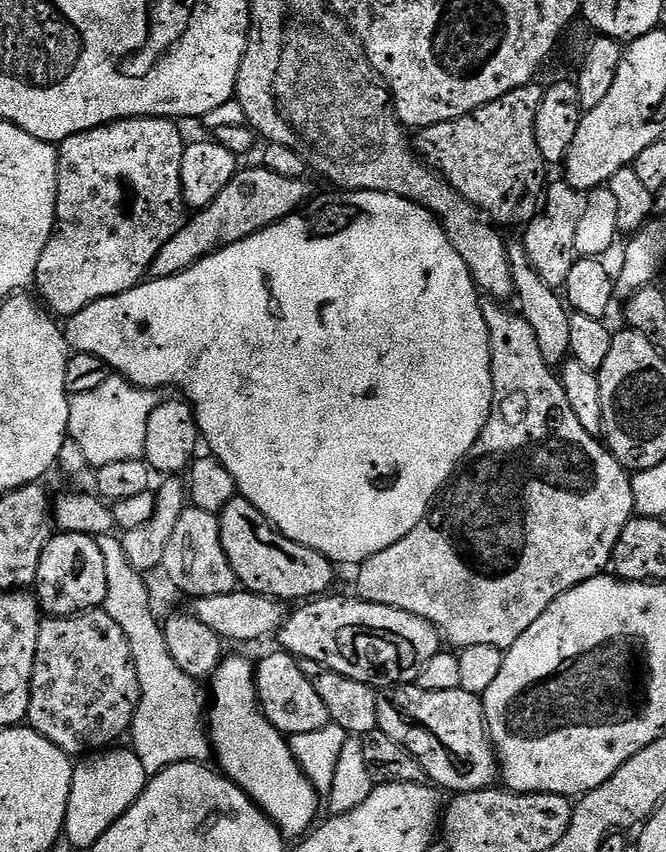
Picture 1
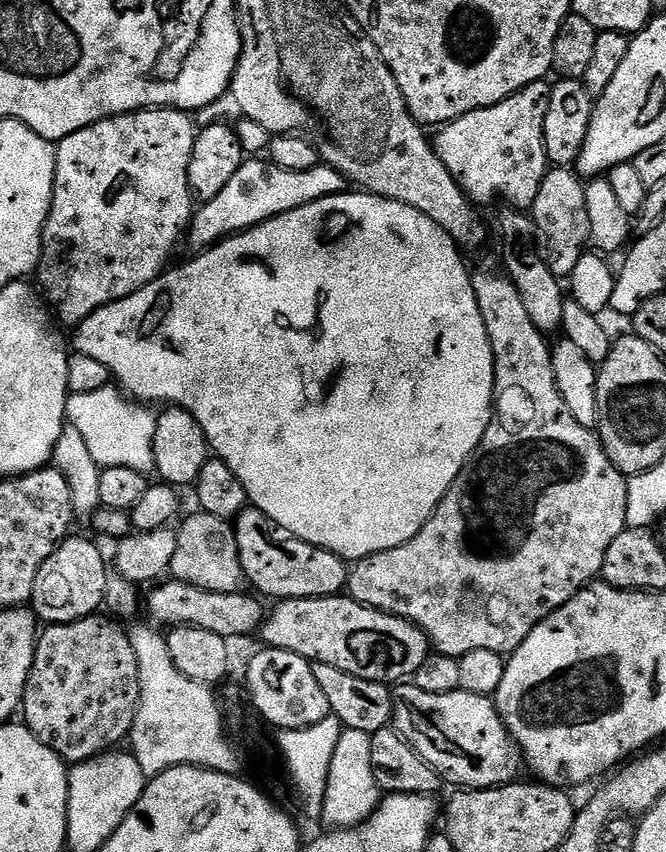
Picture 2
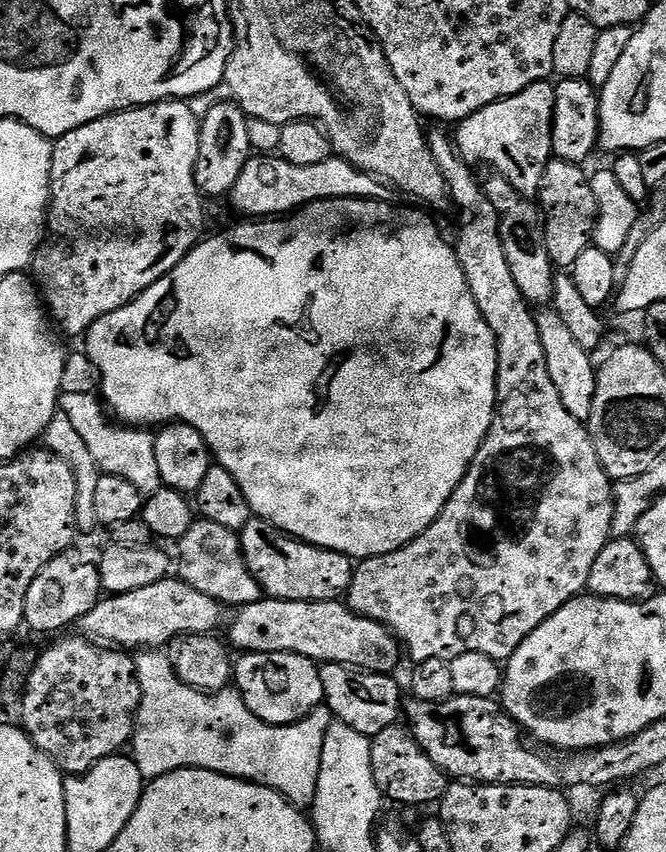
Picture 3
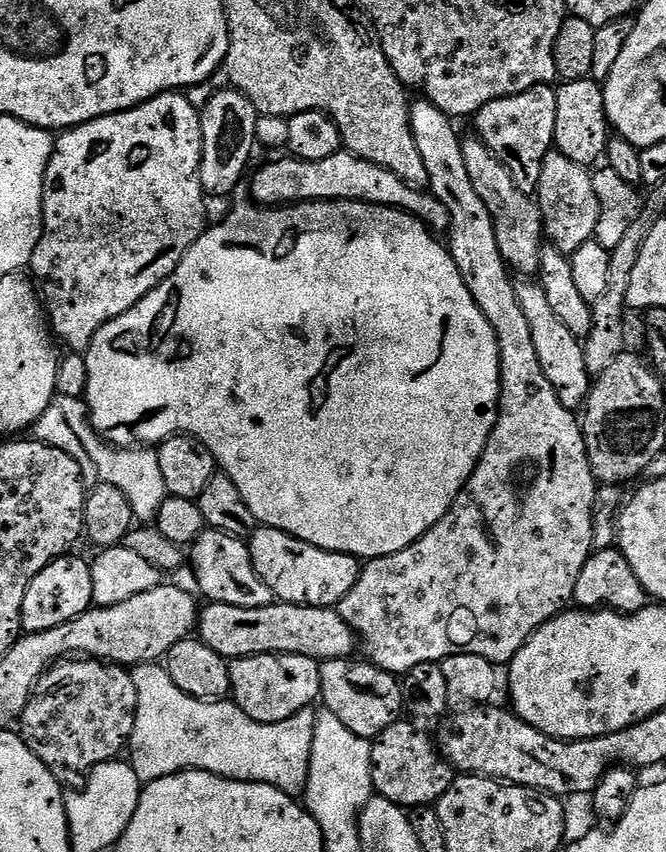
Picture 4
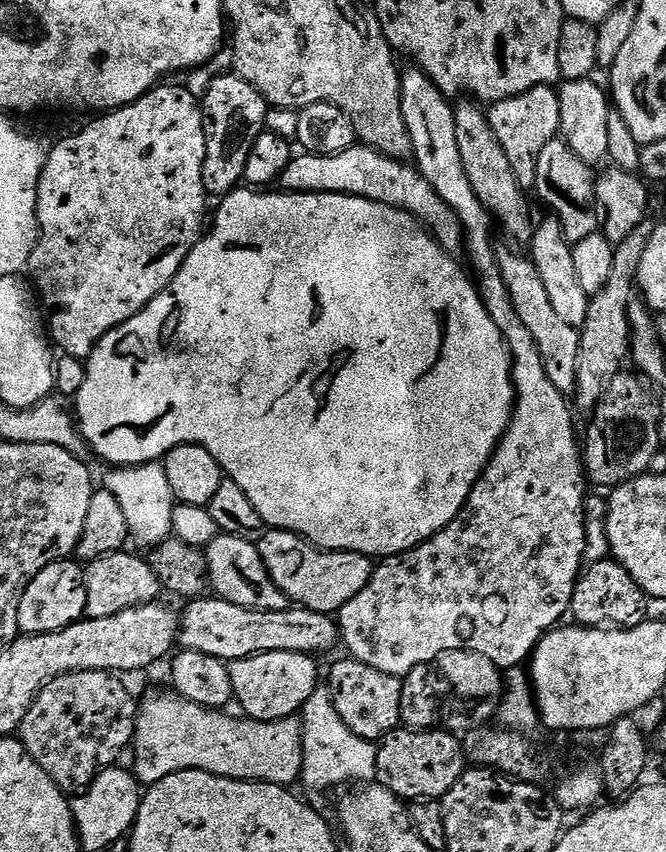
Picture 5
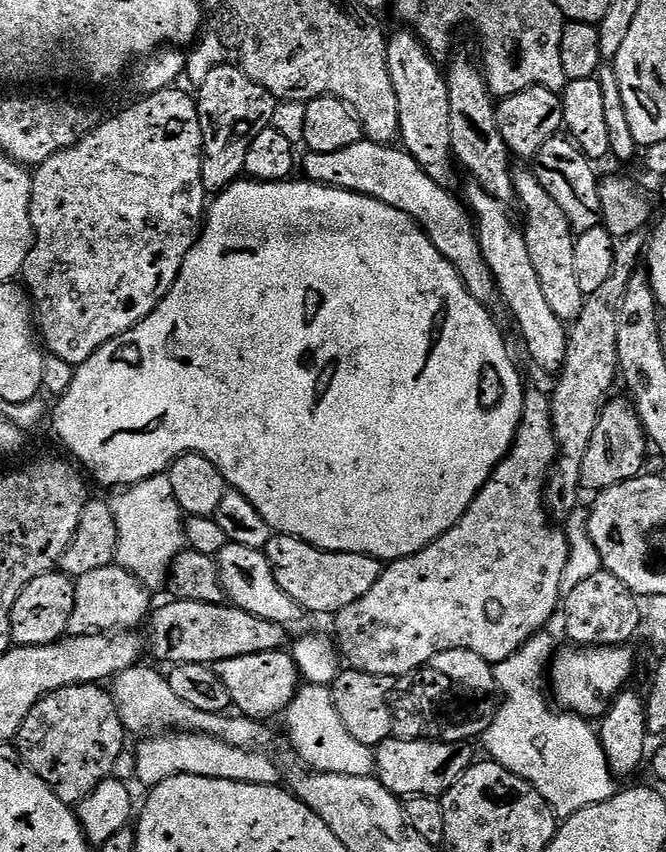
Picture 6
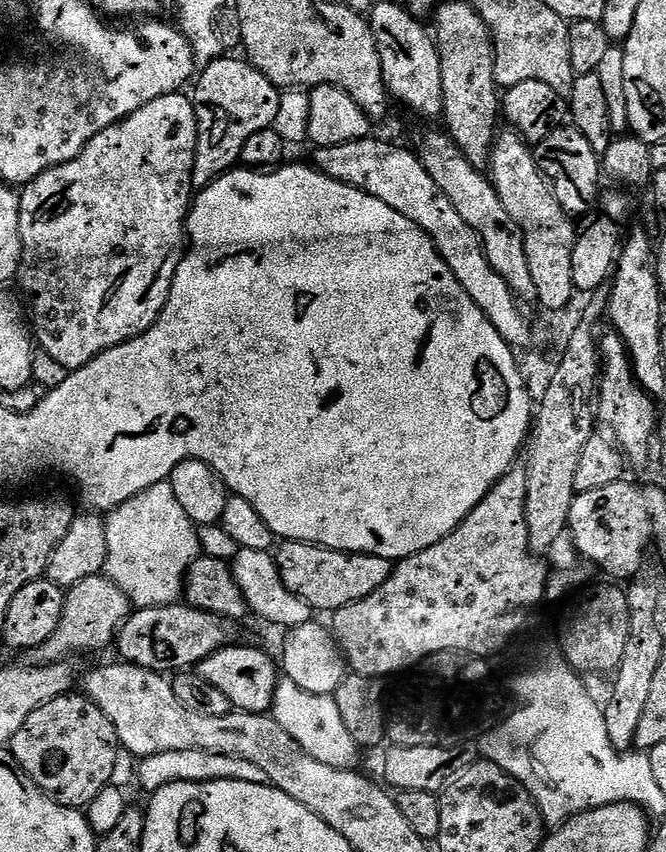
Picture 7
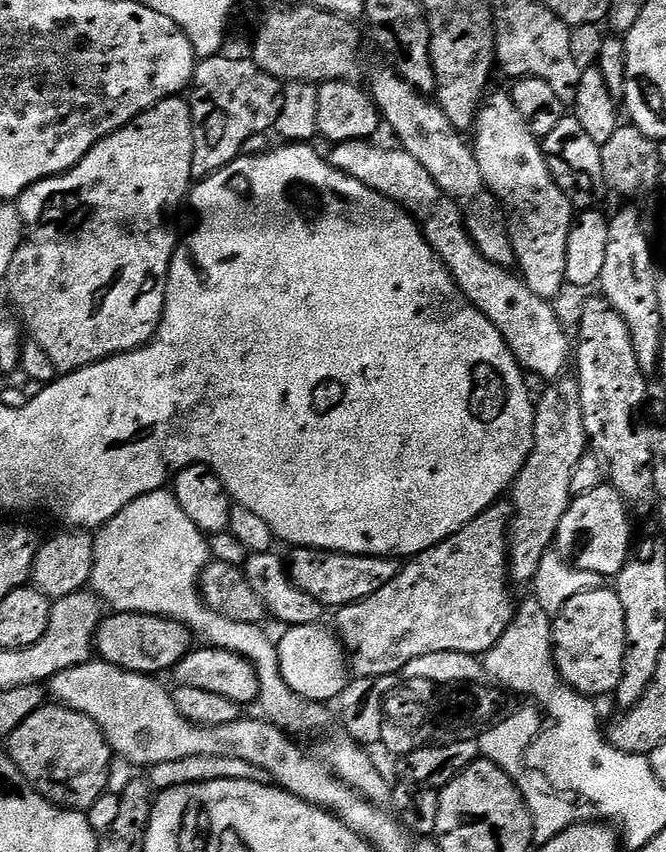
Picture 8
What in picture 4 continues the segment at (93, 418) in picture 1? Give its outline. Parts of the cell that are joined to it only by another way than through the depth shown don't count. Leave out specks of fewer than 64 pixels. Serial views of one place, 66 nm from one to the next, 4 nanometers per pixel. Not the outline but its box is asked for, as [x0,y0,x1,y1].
[62,396,170,521]

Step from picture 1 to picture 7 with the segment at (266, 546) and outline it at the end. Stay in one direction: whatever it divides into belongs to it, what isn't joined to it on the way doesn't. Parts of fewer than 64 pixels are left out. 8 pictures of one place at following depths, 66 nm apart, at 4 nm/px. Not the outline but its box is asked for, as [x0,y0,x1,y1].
[274,540,394,614]

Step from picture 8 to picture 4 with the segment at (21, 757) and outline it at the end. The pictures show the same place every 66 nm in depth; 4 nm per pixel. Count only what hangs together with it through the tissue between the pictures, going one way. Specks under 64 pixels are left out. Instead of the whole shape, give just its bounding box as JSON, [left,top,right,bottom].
[18,658,138,789]

